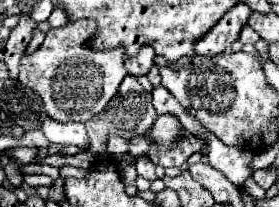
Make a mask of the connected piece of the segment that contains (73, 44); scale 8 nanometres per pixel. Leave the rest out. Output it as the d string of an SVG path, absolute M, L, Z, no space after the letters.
M94 20L68 22L62 28L52 28L44 44L34 54L20 60L18 82L32 88L42 98L46 114L58 122L88 122L100 114L126 76L124 50L96 52L84 46L92 36L96 36Z

